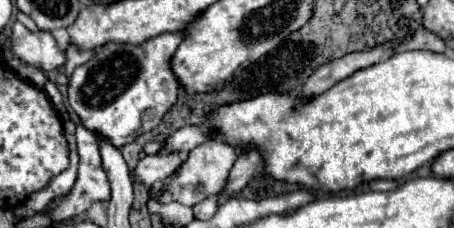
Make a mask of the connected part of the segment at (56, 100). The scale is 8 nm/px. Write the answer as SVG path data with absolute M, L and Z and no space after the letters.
M48 81L48 83L44 85L44 91L46 91L48 99L50 99L50 105L52 105L52 107L60 113L60 117L66 121L66 119L68 119L68 111L66 111L66 107L64 107L64 103L62 103L62 95L60 95L58 87Z

